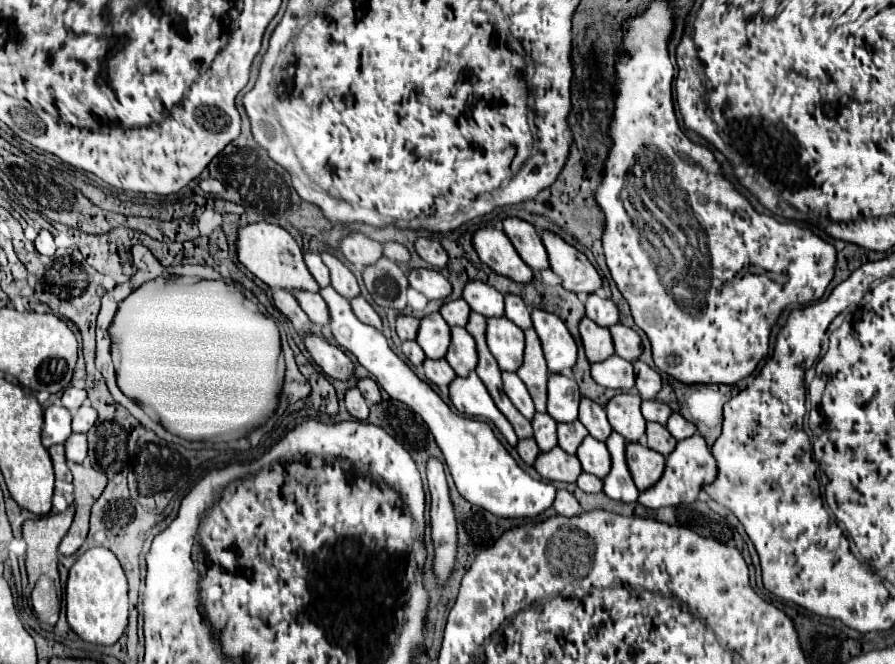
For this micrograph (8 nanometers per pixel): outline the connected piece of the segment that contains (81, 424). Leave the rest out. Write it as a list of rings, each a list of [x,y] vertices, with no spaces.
[[[84,403],[78,411],[76,411],[76,415],[74,415],[74,419],[72,419],[72,431],[74,433],[86,433],[92,425],[94,425],[94,421],[96,421],[96,411],[92,409],[92,405],[90,403]]]

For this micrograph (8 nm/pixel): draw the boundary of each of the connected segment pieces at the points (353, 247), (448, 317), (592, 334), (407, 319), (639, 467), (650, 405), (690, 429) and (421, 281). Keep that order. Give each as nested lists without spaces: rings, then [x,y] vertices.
[[[348,233],[340,239],[340,249],[344,257],[356,267],[366,267],[382,257],[382,245],[364,233]]]
[[[454,299],[454,301],[448,301],[440,307],[440,313],[444,317],[444,321],[452,327],[452,325],[460,325],[464,327],[466,321],[468,321],[468,315],[470,315],[470,307],[466,305],[464,299]]]
[[[582,317],[580,337],[582,337],[584,351],[586,351],[586,357],[590,363],[602,361],[614,353],[610,331],[606,327],[594,325],[594,321],[590,321],[588,317]]]
[[[398,315],[396,319],[396,333],[402,341],[406,339],[416,339],[416,331],[418,331],[418,319],[410,317],[410,315]]]
[[[628,443],[626,445],[626,461],[630,475],[638,487],[638,491],[644,491],[652,487],[664,471],[664,455],[658,451],[650,451],[642,443]]]
[[[656,399],[642,401],[642,415],[646,421],[656,421],[656,423],[664,425],[670,413],[672,413],[672,409],[666,403],[660,403]]]
[[[674,411],[674,413],[670,415],[670,419],[668,419],[668,423],[666,423],[666,429],[668,429],[670,435],[676,437],[678,441],[680,441],[680,439],[686,439],[686,437],[690,437],[690,435],[696,433],[696,427],[694,427],[692,423],[688,423],[678,411]]]
[[[412,269],[408,273],[410,287],[420,291],[428,299],[446,299],[452,293],[448,279],[436,269]]]

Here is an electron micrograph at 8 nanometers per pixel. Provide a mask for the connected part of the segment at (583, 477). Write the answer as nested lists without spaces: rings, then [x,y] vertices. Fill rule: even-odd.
[[[586,471],[578,475],[576,485],[578,485],[582,491],[586,491],[586,493],[600,493],[600,491],[602,491],[602,481],[600,481],[598,477],[586,473]]]

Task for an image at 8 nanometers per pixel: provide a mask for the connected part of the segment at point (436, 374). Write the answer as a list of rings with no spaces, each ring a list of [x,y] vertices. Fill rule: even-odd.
[[[426,359],[422,363],[422,367],[424,367],[424,375],[428,377],[428,381],[432,381],[438,387],[446,387],[456,377],[454,369],[444,359],[440,359],[440,361]]]

